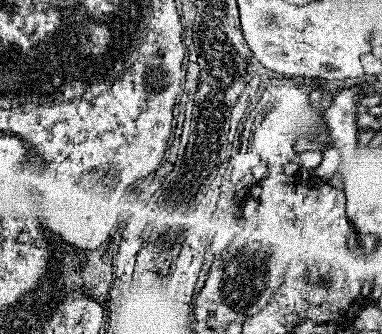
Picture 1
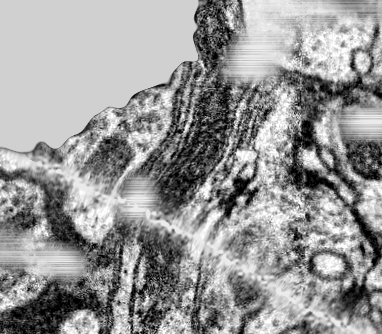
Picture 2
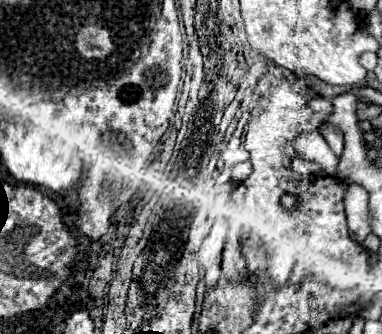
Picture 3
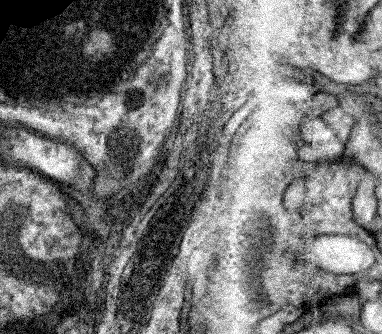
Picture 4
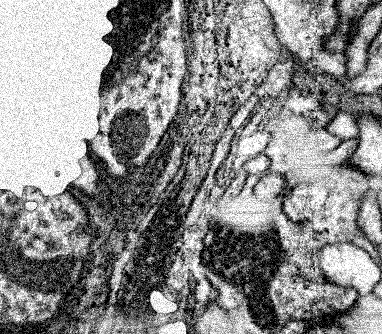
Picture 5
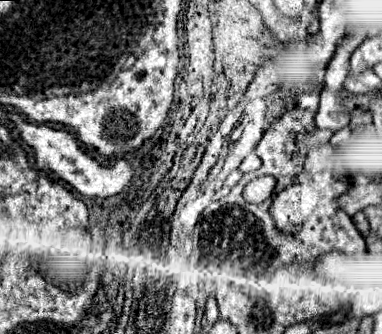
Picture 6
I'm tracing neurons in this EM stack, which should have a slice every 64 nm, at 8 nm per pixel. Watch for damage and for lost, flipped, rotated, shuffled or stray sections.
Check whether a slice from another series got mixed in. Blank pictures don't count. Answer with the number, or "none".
none

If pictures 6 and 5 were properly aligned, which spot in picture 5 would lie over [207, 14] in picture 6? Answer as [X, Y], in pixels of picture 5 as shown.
[216, 17]

